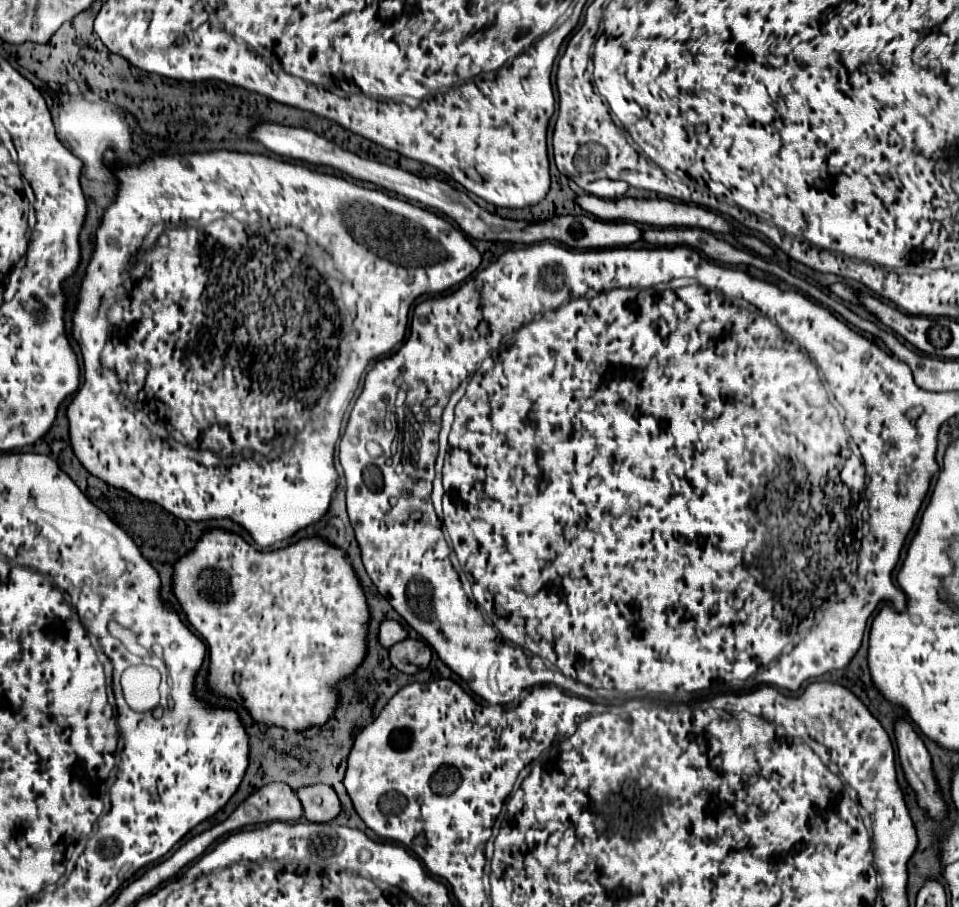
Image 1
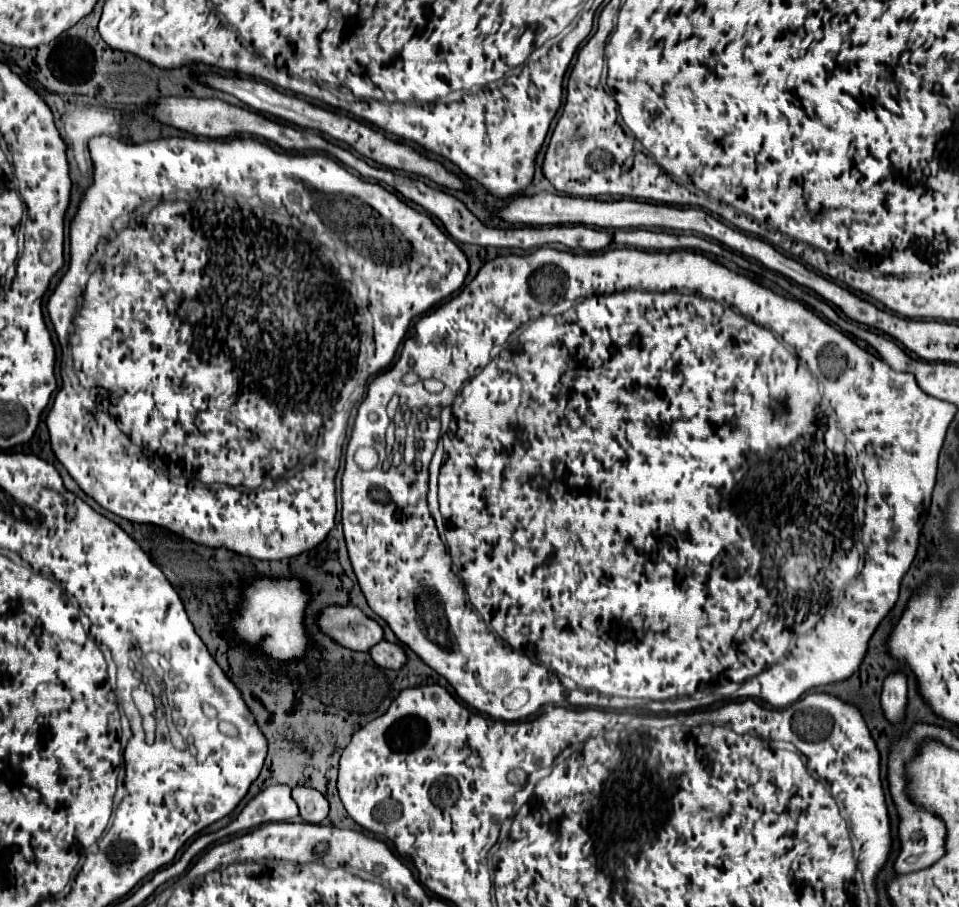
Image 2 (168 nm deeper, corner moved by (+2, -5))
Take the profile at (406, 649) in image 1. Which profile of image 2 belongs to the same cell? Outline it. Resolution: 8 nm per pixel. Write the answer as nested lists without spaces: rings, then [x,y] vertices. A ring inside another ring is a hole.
[[[388,641],[376,643],[376,647],[370,649],[370,655],[374,663],[384,669],[400,669],[406,663],[406,653],[402,651],[402,647]]]

